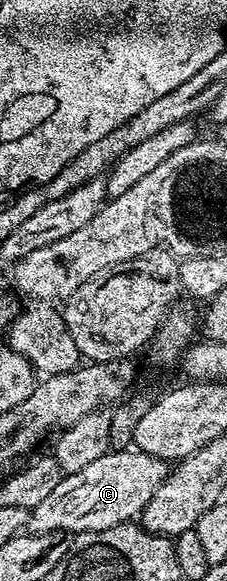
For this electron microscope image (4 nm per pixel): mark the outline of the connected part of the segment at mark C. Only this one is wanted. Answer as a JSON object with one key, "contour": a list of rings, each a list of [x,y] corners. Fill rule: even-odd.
{"contour":[[[108,451],[101,459],[89,463],[89,467],[81,467],[81,471],[68,473],[61,483],[57,483],[48,497],[37,507],[30,510],[26,528],[33,533],[65,533],[74,535],[89,531],[105,531],[105,527],[117,527],[130,522],[142,514],[143,509],[153,499],[153,495],[169,475],[168,462],[150,457],[138,451]]]}

